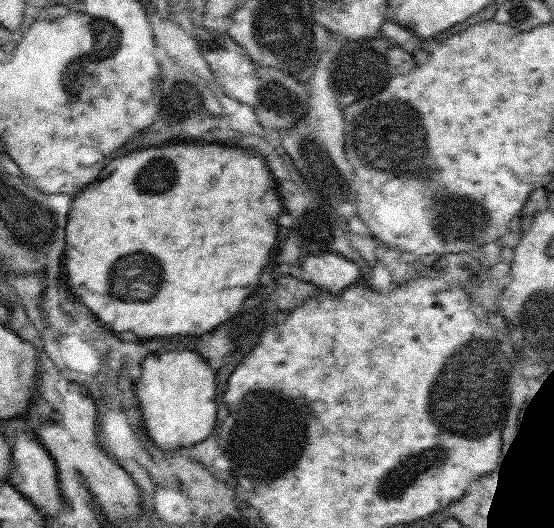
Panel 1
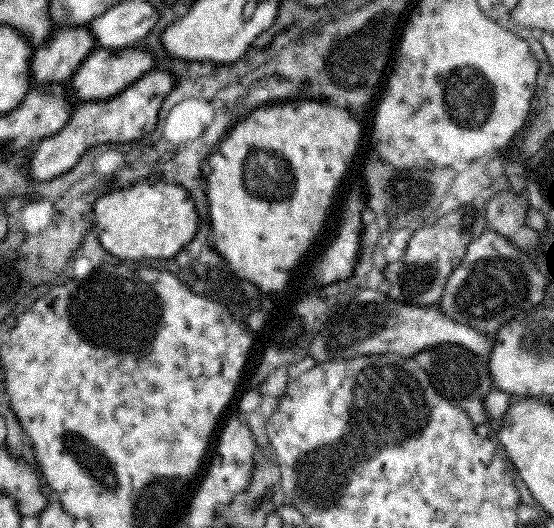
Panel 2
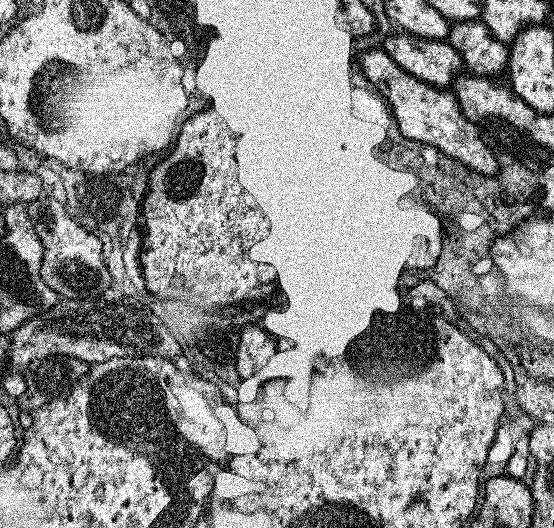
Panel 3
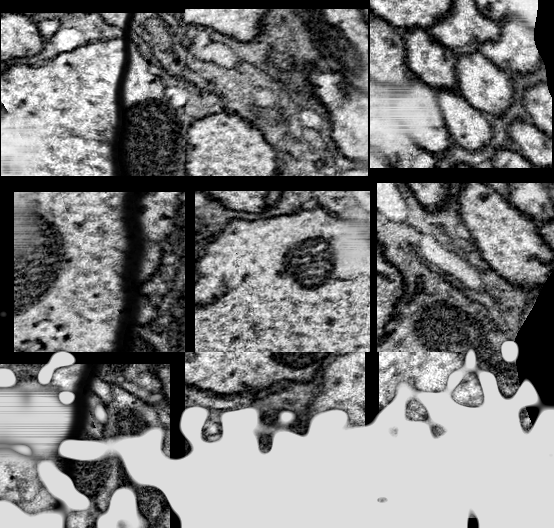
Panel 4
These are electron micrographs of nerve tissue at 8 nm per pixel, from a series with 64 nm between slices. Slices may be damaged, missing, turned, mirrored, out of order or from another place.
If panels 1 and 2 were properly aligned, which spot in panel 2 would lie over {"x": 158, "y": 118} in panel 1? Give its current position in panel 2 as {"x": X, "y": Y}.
{"x": 386, "y": 168}

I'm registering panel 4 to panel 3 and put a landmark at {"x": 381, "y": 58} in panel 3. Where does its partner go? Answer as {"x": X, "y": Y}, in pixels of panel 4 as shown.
{"x": 414, "y": 146}

